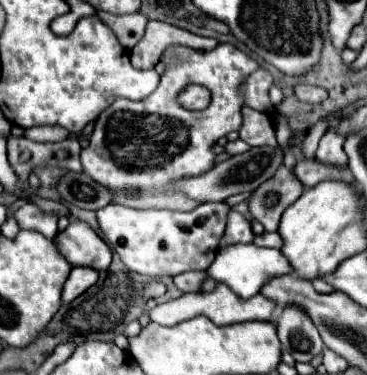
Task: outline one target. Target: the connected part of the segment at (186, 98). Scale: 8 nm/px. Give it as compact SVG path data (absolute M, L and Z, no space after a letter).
M201 85L187 87L179 97L179 103L187 109L205 109L205 105L209 105L209 93Z

